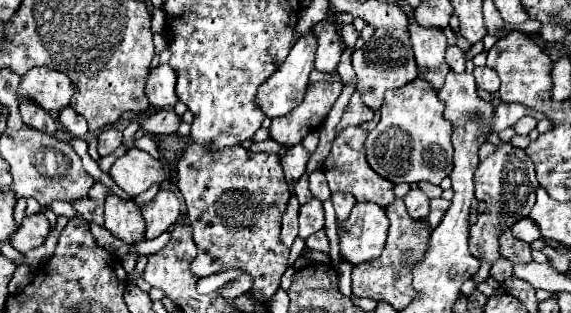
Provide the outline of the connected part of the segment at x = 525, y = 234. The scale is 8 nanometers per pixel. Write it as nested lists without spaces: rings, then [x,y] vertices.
[[[523,218],[523,220],[519,220],[515,226],[511,226],[511,234],[513,234],[515,238],[519,238],[521,242],[527,242],[527,244],[531,244],[531,242],[535,242],[535,240],[541,238],[539,228],[537,228],[535,222],[531,222],[529,218]]]

